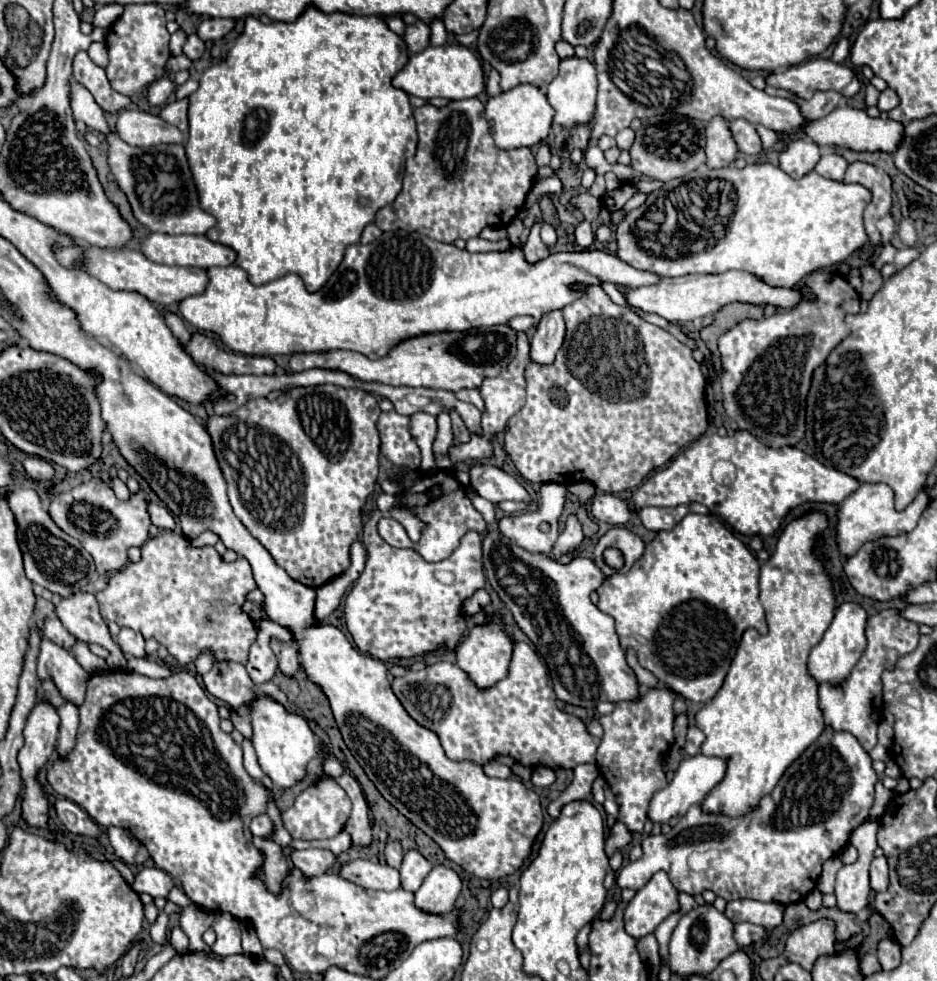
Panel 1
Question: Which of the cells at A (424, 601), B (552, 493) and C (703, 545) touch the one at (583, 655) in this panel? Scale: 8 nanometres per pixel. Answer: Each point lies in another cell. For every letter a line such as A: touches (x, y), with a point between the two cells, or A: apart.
A: touches (482, 560)
B: touches (522, 548)
C: touches (614, 626)

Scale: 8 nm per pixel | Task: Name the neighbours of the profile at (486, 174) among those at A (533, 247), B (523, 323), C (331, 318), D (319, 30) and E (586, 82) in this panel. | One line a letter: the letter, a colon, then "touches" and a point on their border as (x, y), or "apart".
A: apart
B: apart
C: touches (418, 233)
D: touches (398, 192)
E: apart

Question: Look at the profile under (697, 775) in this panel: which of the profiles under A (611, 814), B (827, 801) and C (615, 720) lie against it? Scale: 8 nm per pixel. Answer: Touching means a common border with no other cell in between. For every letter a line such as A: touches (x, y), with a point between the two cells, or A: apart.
A: apart
B: touches (688, 809)
C: touches (651, 797)

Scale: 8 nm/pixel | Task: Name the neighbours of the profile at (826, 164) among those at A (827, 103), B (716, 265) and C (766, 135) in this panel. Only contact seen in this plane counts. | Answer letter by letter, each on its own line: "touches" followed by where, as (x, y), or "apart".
A: apart
B: touches (827, 177)
C: apart

